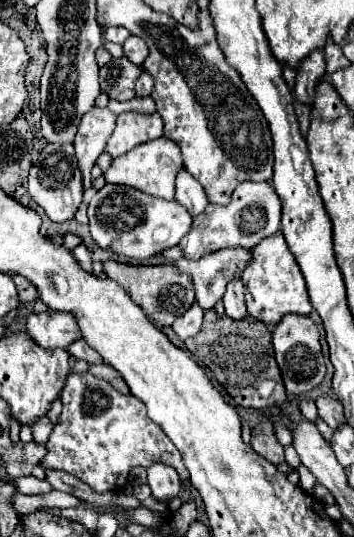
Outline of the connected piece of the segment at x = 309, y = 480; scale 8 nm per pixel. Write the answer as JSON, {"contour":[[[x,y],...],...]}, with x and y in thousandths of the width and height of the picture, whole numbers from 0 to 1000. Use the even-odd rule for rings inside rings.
{"contour":[[[847,866],[847,870],[836,870],[836,881],[847,885],[847,903],[853,903],[853,911],[870,914],[870,918],[881,918],[881,911],[887,911],[887,903],[893,903],[893,892],[887,892],[887,885],[870,877],[870,870]]]}

